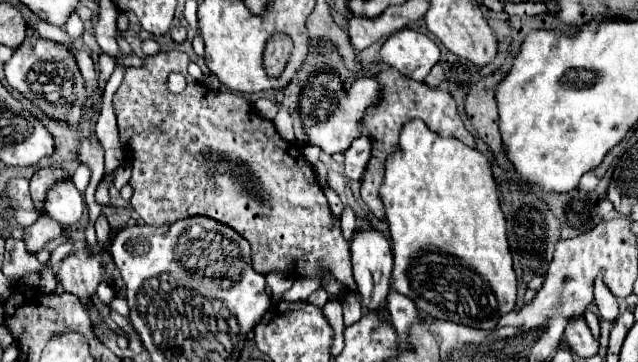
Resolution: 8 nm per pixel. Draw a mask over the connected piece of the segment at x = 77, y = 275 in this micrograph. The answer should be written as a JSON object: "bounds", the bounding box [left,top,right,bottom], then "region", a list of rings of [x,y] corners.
{"bounds":[58,248,124,310],"region":[[[84,248],[66,256],[58,266],[58,282],[62,288],[74,288],[72,294],[76,294],[88,310],[100,282],[108,282],[114,294],[124,298],[122,276],[106,252],[94,254]]]}

